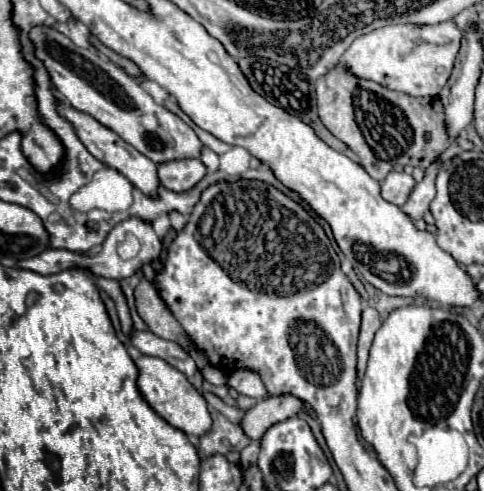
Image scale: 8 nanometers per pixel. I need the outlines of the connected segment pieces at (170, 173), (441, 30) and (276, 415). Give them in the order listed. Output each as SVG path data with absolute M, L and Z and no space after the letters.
M175 159L175 161L165 161L157 167L161 185L171 191L191 189L205 175L205 171L207 169L199 159Z
M451 21L439 25L389 25L355 39L345 51L343 63L359 79L375 81L411 97L437 97L451 75L461 35L463 31Z
M267 397L245 413L241 429L251 441L259 441L271 425L295 417L303 405L297 397Z

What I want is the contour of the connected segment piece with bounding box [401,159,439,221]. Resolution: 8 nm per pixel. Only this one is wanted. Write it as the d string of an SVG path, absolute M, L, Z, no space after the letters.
M435 159L427 169L425 169L425 177L423 181L419 181L415 185L415 189L411 191L407 203L401 207L413 221L421 219L425 215L425 211L429 211L429 205L435 197L435 177L439 171L439 159Z

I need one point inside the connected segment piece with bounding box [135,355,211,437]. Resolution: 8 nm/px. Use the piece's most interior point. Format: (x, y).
(162, 386)

